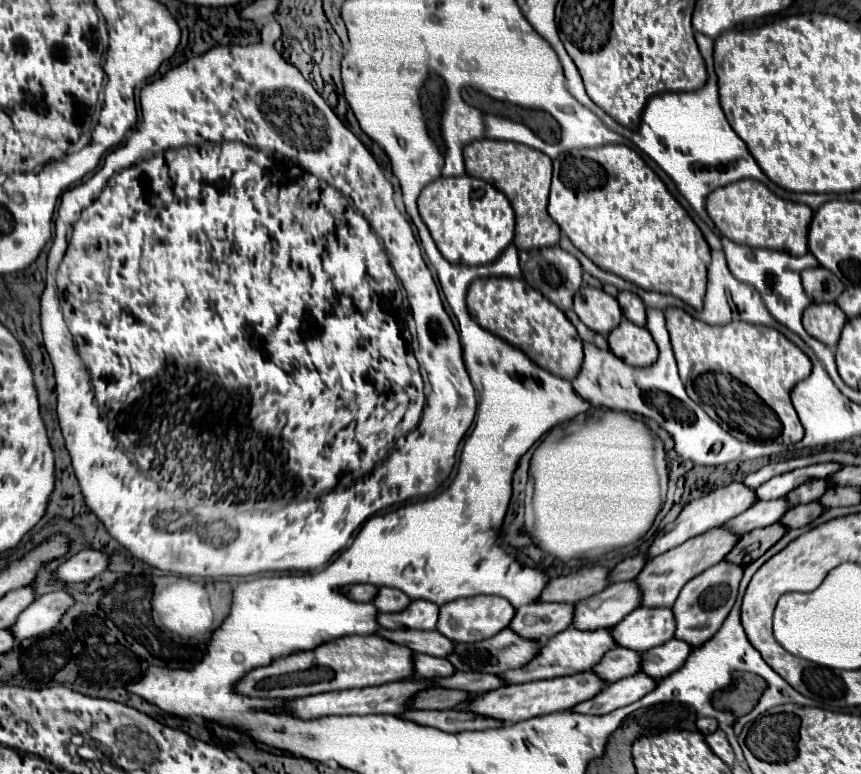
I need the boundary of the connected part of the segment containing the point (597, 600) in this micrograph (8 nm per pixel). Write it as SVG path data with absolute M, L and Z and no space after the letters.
M636 580L616 582L576 604L574 626L582 630L612 628L642 604L642 592Z

